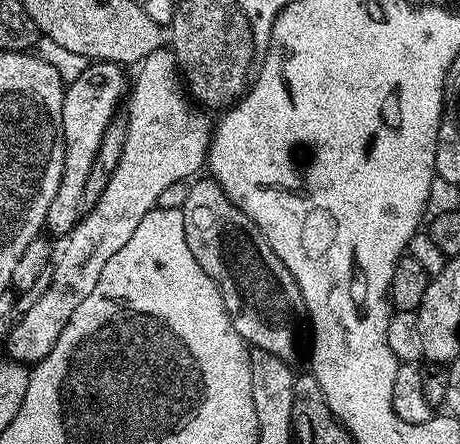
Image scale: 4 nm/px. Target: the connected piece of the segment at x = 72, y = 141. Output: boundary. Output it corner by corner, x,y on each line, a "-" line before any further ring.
99,60
87,63
84,74
66,85
62,96
62,129
66,145
64,146
64,174
52,206
48,206
45,231
51,237
65,237
80,221
84,209
84,185
88,183
88,174
92,171
92,161
96,159
96,150
100,150
100,138
104,130
113,122
120,105
128,96
128,78
123,65
113,60

